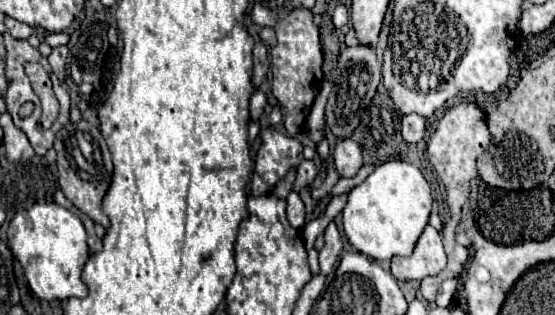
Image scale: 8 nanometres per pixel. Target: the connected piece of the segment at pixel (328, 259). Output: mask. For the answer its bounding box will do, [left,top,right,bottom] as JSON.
[319,222,341,270]

